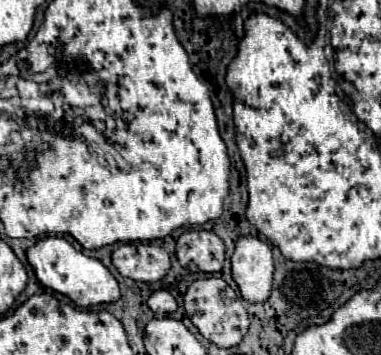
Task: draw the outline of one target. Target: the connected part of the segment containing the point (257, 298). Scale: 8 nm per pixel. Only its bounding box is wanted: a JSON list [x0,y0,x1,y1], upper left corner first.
[232,238,272,302]

